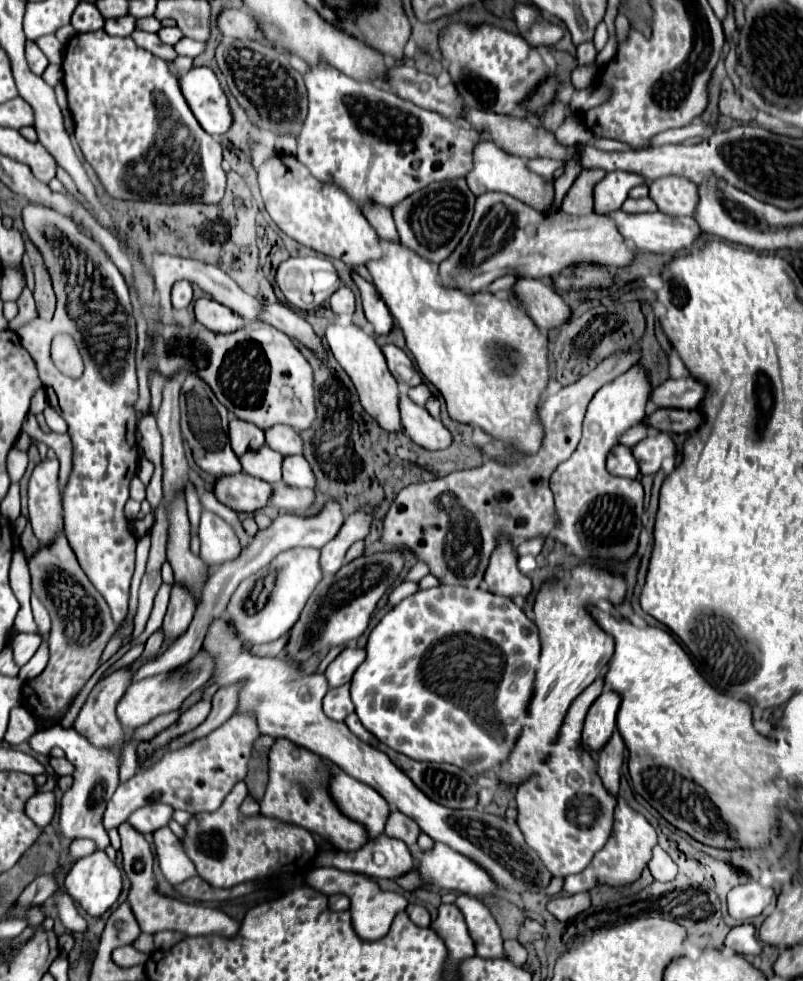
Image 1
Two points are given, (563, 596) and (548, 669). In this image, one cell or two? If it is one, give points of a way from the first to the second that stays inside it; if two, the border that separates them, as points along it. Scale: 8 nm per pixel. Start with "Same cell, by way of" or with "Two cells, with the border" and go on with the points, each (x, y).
Same cell, by way of (547, 659)

